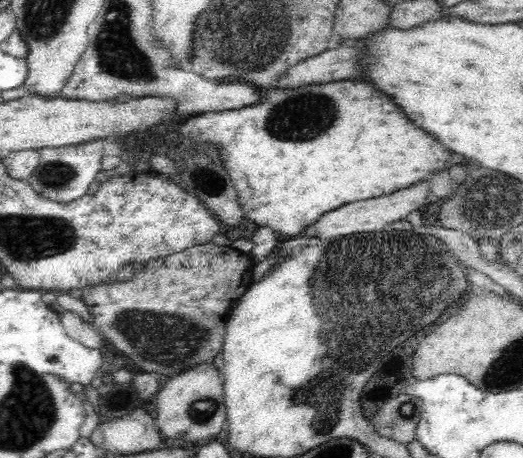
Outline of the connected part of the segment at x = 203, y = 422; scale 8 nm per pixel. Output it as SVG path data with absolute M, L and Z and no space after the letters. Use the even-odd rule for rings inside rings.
M201 364L170 377L170 380L158 391L156 404L158 413L154 418L155 426L162 436L172 440L197 442L204 438L208 440L219 438L227 420L223 377L213 365Z

